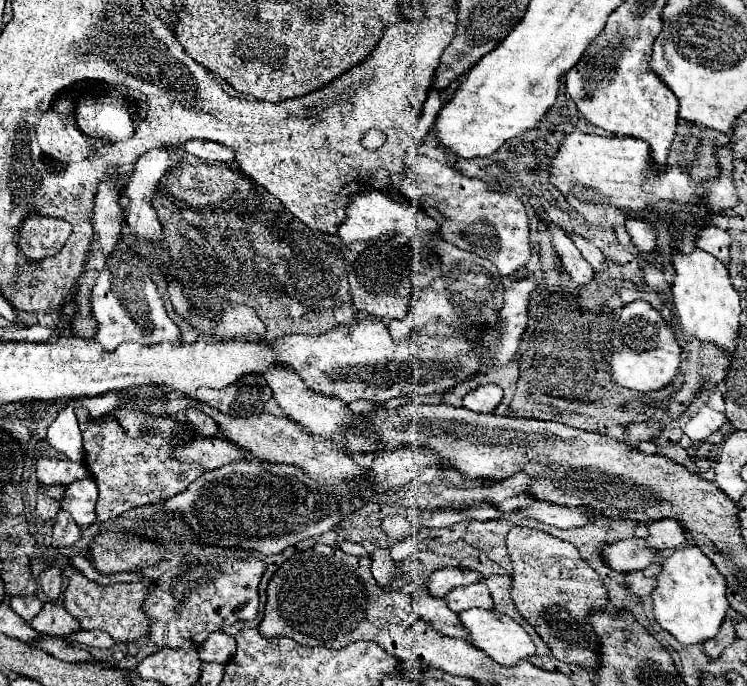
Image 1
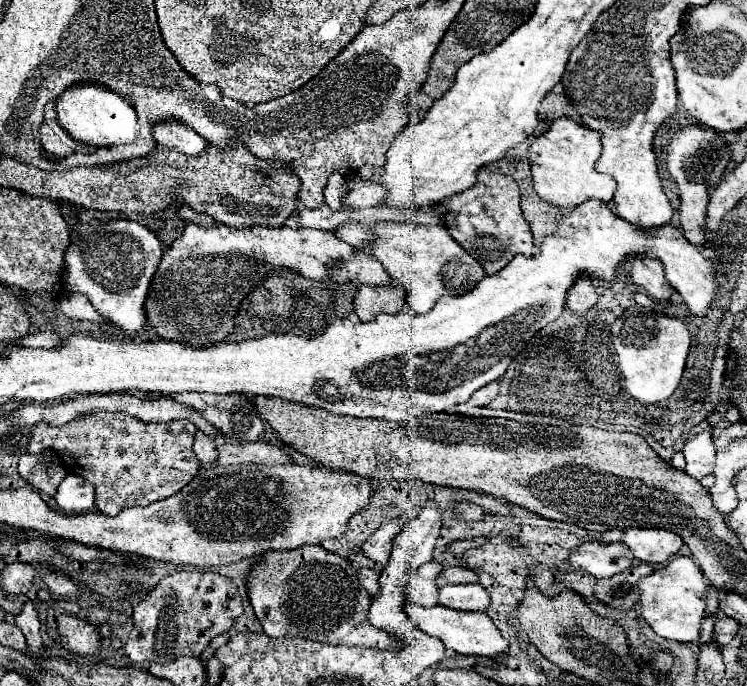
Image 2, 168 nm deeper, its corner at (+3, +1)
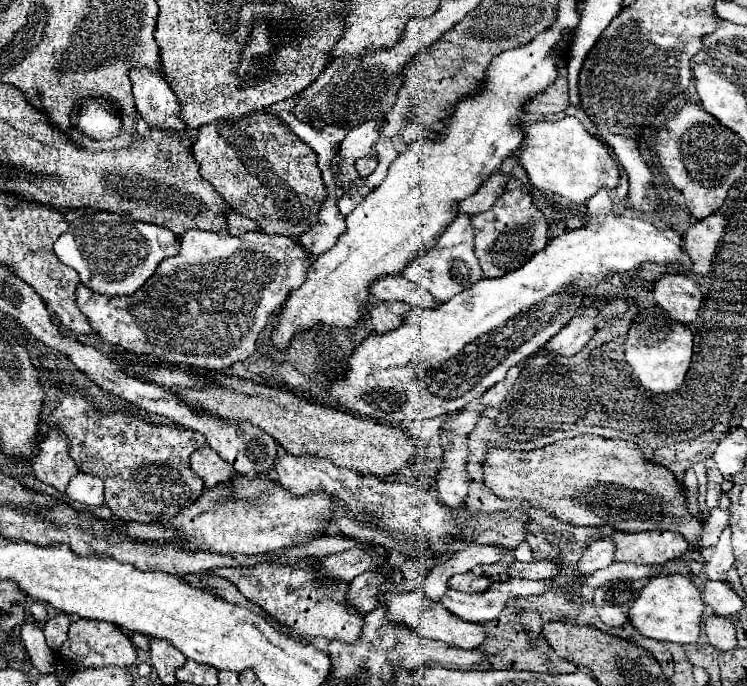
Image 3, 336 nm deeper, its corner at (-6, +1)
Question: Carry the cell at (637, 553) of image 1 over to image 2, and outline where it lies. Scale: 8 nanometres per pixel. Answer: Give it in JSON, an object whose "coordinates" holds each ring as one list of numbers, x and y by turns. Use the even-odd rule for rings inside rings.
{"coordinates":[[593,540,593,542,581,544,575,550,575,554,571,554,571,566,575,570,581,568,595,578,605,578,605,576,623,572,633,562,635,562,635,558,625,548,623,542,601,544,597,540]]}

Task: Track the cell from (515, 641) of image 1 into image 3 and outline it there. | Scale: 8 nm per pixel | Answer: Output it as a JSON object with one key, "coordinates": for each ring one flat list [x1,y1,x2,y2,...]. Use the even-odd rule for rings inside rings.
{"coordinates":[[410,590,410,592,386,592,380,602,386,604,386,618,392,624,400,624,404,628,414,630,418,636,422,638,430,638,430,640,440,640,446,642,450,646,458,646,464,650,472,650,484,644,486,634,484,634,484,626,482,624,468,624,466,620,460,620,458,616,452,616,440,602,432,602,430,598,424,596,424,590]]}

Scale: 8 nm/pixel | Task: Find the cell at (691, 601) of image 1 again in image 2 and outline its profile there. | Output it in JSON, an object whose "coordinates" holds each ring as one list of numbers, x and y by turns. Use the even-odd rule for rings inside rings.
{"coordinates":[[677,554,669,564,655,570,651,576,639,580,641,614,647,624,663,638,677,642,697,642,701,636,701,622,707,618,707,592,711,582,691,556]]}

